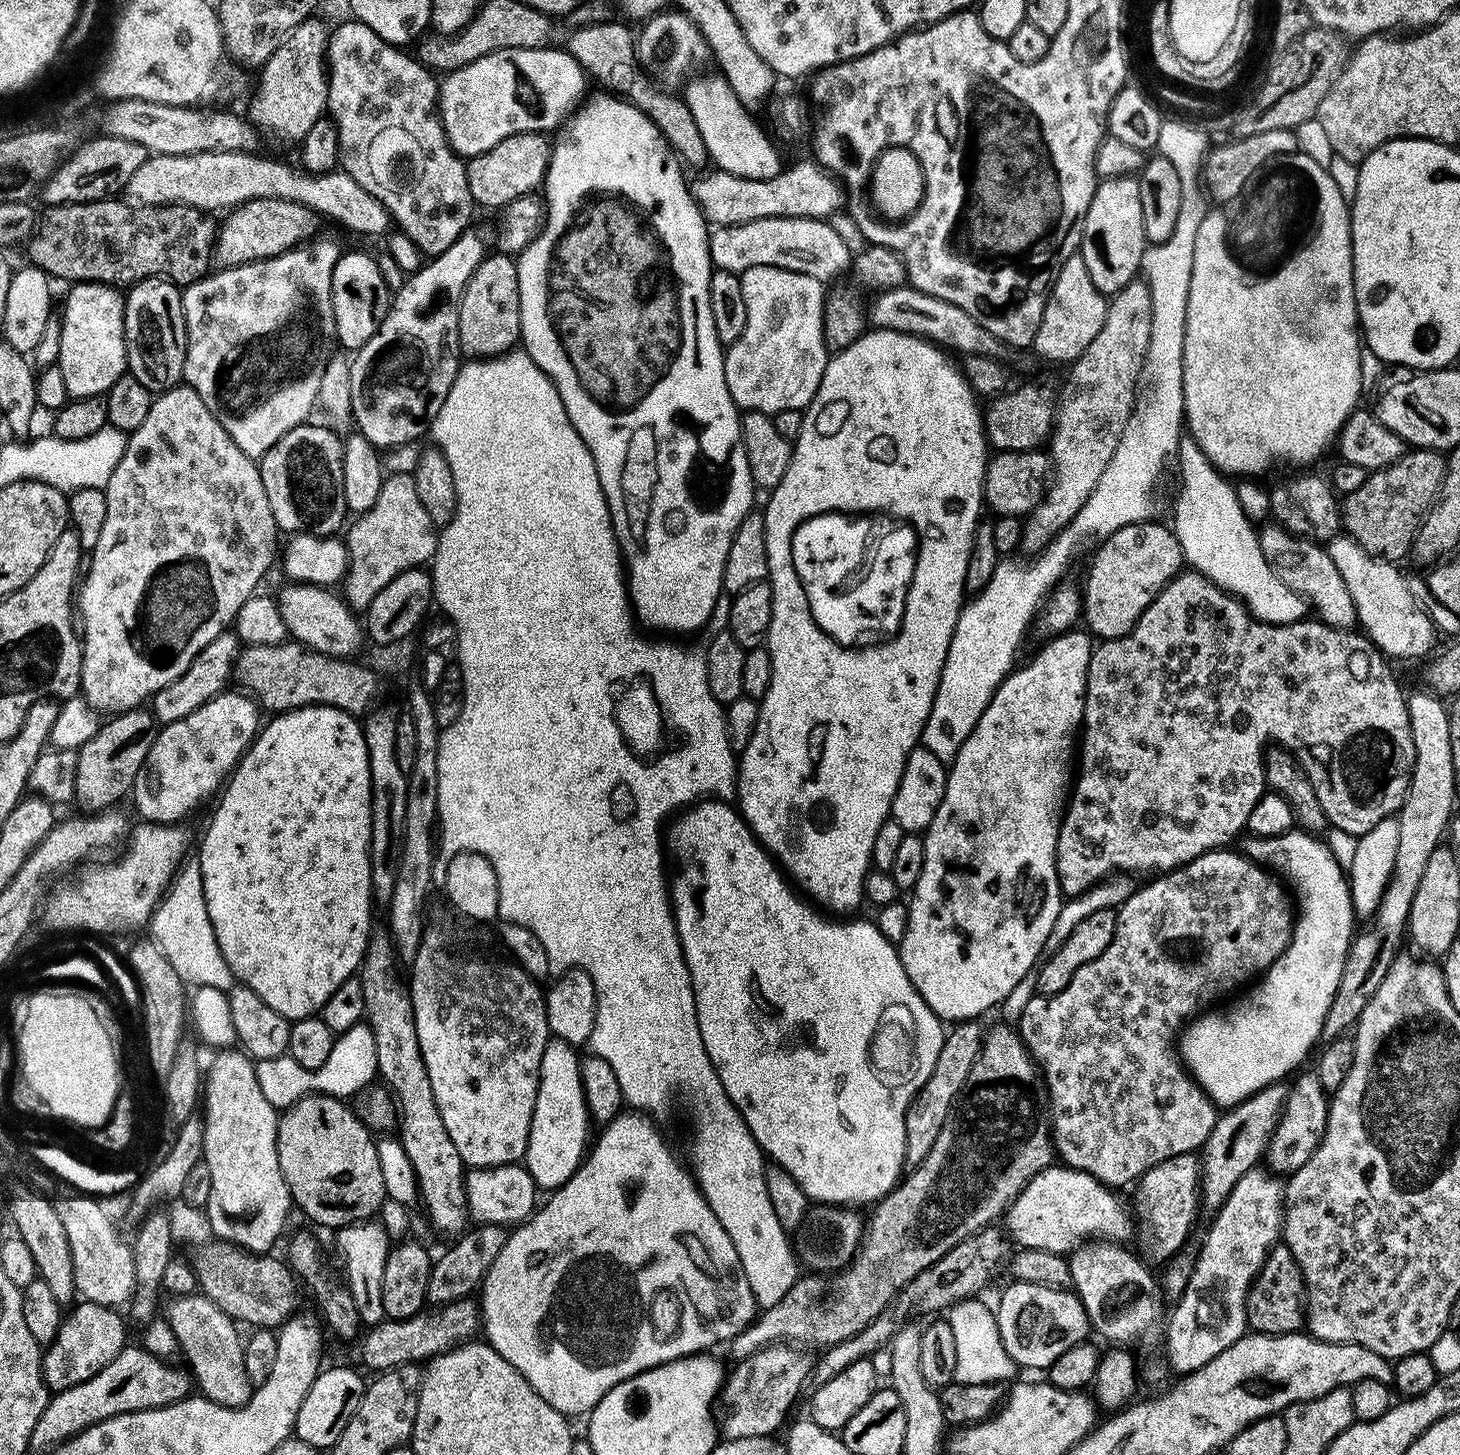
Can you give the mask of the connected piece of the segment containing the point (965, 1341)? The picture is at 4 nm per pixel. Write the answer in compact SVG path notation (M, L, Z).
M980 1298L958 1300L947 1309L946 1319L953 1328L954 1341L957 1346L955 1383L995 1385L995 1380L1011 1381L1018 1372L1018 1366L1006 1354L1000 1331L996 1325L996 1313Z

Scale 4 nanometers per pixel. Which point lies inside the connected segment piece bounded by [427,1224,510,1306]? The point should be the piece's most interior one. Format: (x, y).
(464, 1266)

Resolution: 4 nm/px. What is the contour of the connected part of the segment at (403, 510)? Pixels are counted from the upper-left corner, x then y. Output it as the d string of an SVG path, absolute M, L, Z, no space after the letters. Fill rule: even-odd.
M409 473L385 475L377 501L354 520L346 535L348 564L342 581L342 596L353 609L367 610L374 596L392 579L431 561L436 554L438 532L418 499L414 478Z

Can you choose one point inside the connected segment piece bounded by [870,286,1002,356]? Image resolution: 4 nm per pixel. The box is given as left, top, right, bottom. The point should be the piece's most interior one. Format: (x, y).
(905, 309)

